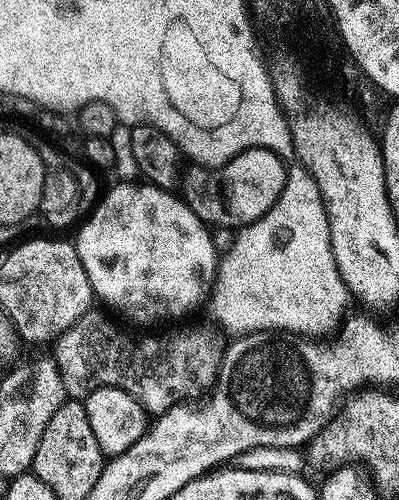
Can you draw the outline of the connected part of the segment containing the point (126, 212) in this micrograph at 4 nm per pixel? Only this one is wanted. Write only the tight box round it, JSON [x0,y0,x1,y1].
[74,184,218,322]

